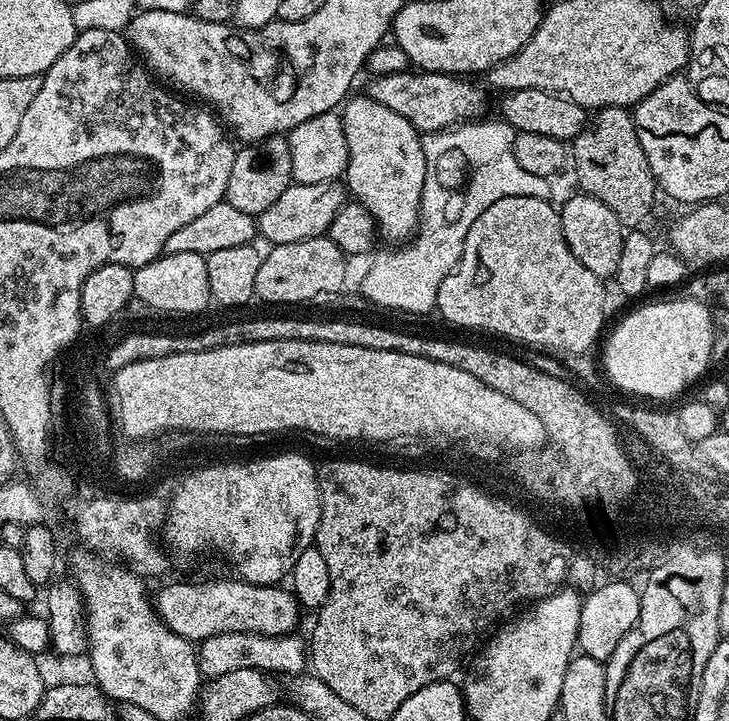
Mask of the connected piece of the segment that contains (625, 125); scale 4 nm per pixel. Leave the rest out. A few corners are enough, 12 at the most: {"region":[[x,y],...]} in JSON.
{"region":[[627,108],[570,144],[579,191],[636,230],[658,200]]}

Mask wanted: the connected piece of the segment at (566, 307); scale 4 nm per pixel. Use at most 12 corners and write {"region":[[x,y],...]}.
{"region":[[498,198],[435,311],[558,354],[605,331],[559,211]]}

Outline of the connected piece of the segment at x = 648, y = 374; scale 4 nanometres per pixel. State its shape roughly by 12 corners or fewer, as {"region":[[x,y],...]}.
{"region":[[636,308],[602,368],[624,392],[664,400],[712,360],[712,308]]}

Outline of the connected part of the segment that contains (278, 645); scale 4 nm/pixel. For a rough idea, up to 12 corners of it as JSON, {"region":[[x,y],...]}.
{"region":[[227,632],[199,641],[201,677],[300,674],[299,635]]}

